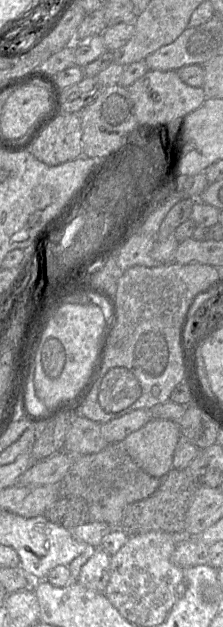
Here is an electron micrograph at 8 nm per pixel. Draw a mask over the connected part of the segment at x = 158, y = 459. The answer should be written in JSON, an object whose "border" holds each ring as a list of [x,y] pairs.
{"border":[[[152,419],[130,433],[122,443],[146,473],[163,478],[173,468],[174,451],[180,436],[178,423],[168,419]]]}

